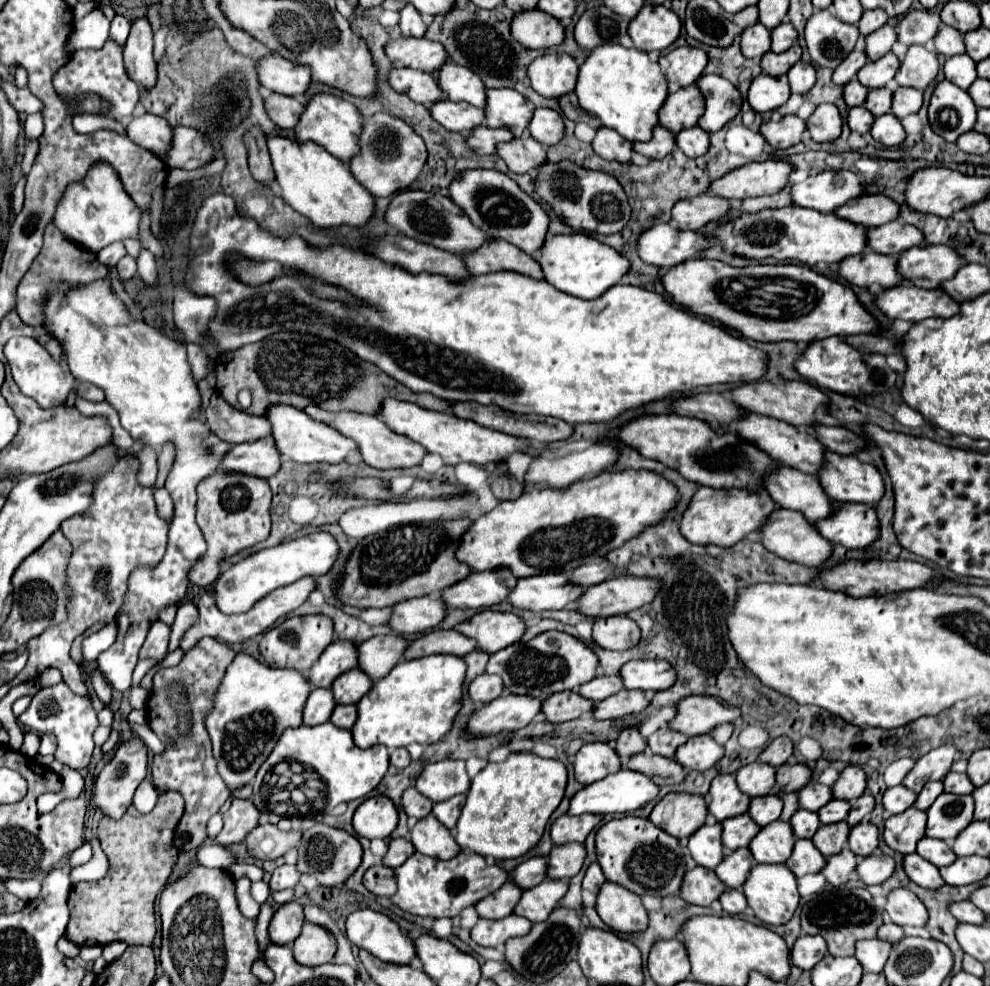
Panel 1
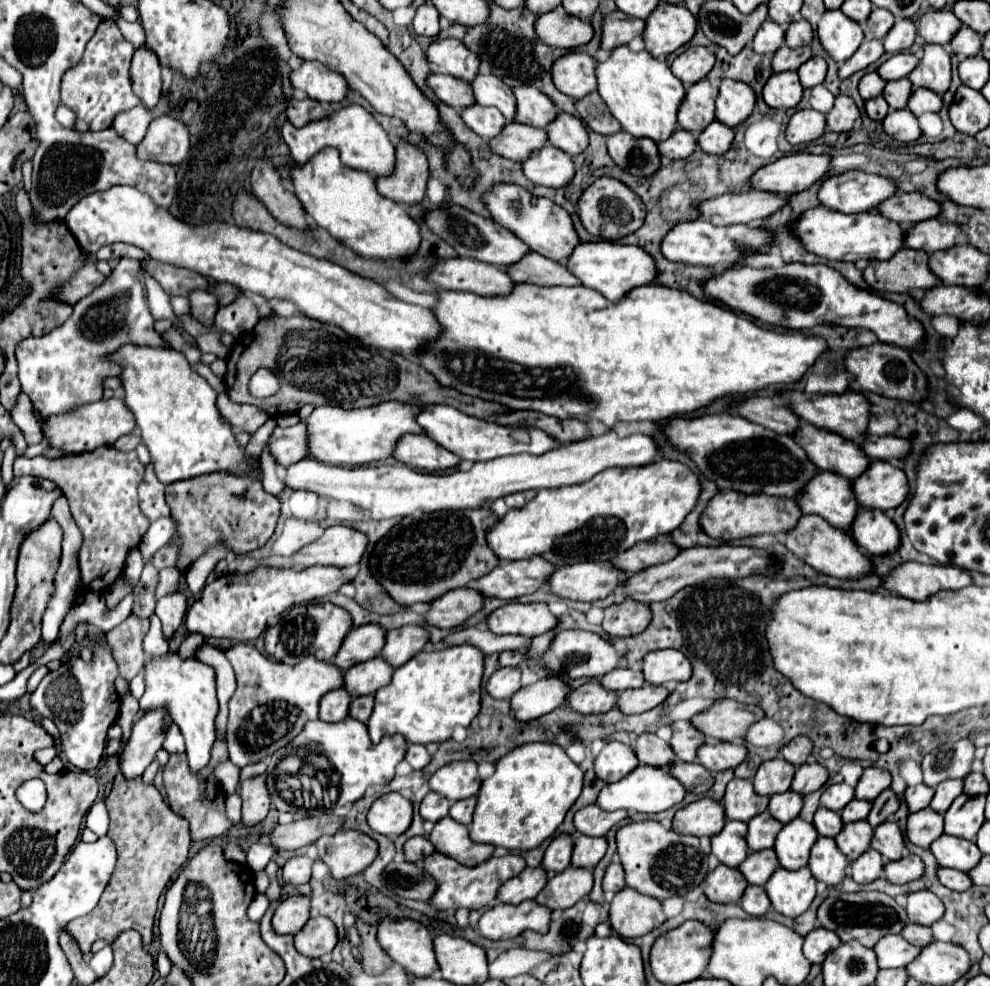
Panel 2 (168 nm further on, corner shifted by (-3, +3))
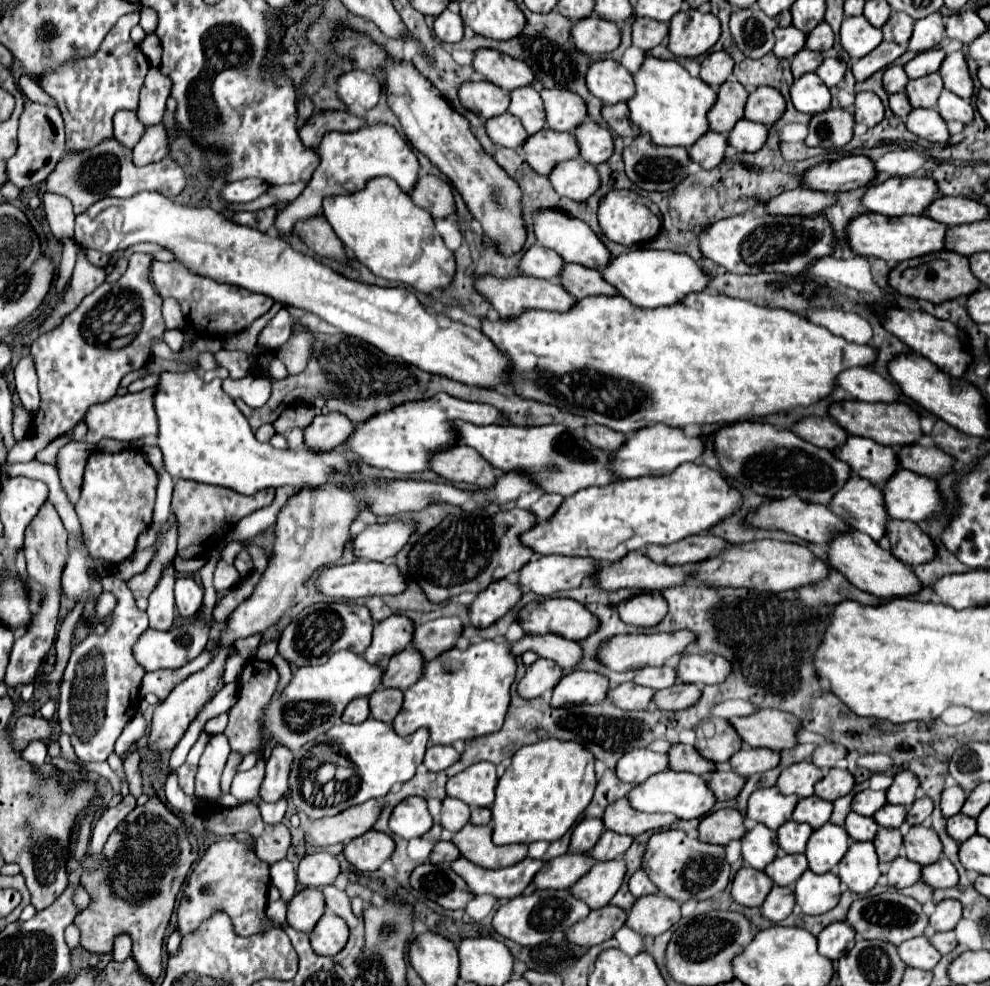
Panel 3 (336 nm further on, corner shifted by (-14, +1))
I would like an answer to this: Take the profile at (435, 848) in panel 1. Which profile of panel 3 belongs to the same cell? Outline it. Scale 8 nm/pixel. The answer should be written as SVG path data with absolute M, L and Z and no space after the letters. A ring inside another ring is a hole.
M465 824L451 840L461 856L483 868L505 868L527 856L527 846L495 846L491 840L491 826Z

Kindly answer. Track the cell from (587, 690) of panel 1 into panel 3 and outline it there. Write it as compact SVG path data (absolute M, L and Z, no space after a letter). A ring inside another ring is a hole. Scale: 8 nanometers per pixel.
M663 666L663 668L641 668L637 676L633 678L635 684L639 686L649 686L653 690L659 688L669 688L675 682L675 668L673 666Z

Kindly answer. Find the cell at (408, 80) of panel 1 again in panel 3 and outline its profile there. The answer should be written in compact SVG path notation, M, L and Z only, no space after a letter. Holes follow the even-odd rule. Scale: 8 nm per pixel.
M487 80L479 82L465 82L459 86L459 100L461 106L479 114L479 118L493 118L507 110L507 92L497 88Z

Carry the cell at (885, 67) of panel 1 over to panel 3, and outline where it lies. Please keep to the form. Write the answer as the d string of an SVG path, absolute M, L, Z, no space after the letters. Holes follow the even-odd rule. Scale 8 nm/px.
M927 50L927 52L917 54L913 60L909 60L903 66L903 70L905 70L905 74L909 78L921 78L921 76L937 72L941 62L943 62L943 58L945 58L943 50Z

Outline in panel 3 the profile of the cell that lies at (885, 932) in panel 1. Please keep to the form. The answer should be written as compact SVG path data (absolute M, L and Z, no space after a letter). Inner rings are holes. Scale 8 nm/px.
M933 932L933 934L929 934L929 942L931 942L941 954L949 954L949 952L957 946L955 932Z

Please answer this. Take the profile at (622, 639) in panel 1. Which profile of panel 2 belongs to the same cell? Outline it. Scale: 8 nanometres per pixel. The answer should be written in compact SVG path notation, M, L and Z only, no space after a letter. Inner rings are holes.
M626 598L622 604L612 604L610 608L606 608L602 628L610 636L634 636L646 630L650 620L652 612L644 602Z

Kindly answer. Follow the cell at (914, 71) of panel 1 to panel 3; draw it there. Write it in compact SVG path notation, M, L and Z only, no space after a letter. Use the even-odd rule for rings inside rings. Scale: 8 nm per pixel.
M961 50L947 54L947 58L939 68L939 74L943 78L943 86L953 94L957 94L959 98L969 100L973 96L973 80L969 76L967 62Z

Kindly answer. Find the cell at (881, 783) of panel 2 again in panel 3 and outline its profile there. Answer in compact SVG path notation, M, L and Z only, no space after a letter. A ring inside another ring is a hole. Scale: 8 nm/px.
M901 770L893 776L893 784L887 788L887 802L889 804L903 804L909 806L915 800L915 790L919 786L919 780L913 772Z

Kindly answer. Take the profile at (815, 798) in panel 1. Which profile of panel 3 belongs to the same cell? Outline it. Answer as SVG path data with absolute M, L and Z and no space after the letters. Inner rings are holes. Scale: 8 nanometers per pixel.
M867 788L853 796L851 810L861 816L871 816L871 814L875 814L875 810L879 810L879 806L885 806L885 804L887 804L885 792L875 792L875 790Z

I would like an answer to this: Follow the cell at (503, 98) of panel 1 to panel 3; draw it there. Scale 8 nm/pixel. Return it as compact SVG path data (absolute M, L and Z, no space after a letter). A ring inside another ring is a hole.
M541 90L541 98L545 104L547 126L557 132L571 132L583 118L587 118L587 108L577 94L569 90Z

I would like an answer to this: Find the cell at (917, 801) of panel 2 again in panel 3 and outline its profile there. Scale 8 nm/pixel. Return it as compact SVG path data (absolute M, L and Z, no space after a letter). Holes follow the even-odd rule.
M953 786L953 788L945 788L941 792L941 814L945 818L949 818L951 814L957 814L959 812L959 806L963 806L963 796L965 792L959 788L959 786Z

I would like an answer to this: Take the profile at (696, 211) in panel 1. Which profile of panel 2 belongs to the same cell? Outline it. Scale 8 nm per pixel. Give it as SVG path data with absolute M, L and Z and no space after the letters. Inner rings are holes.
M750 190L738 194L722 194L700 204L702 218L722 226L738 222L754 222L772 216L776 210L788 204L788 196L772 194L764 190Z

